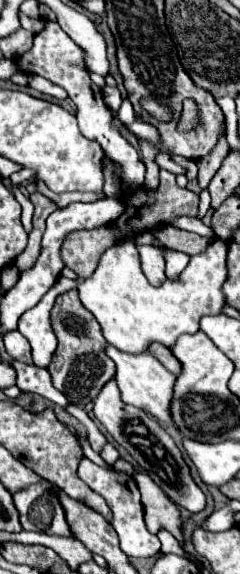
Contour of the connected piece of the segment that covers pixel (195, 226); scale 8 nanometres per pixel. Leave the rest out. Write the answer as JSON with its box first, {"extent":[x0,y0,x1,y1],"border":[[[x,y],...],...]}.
{"extent":[169,218,215,238],"border":[[[173,218],[173,222],[169,222],[169,226],[173,228],[179,228],[179,230],[189,230],[189,232],[195,232],[195,234],[201,234],[205,238],[215,238],[213,236],[213,230],[209,226],[205,226],[201,220],[197,218]]]}

